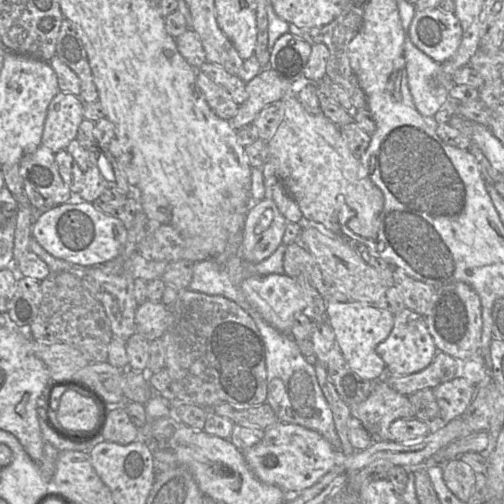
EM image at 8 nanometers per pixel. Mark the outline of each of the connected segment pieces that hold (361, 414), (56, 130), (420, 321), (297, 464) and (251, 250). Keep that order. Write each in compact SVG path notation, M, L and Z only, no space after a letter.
M382 378L366 400L350 406L351 416L360 420L374 441L389 440L389 428L397 419L416 418L409 397L392 389Z
M61 91L56 94L48 106L41 145L57 153L76 140L78 127L84 119L84 104L73 94Z
M408 308L394 315L394 325L389 336L376 347L376 352L386 364L387 375L408 375L425 369L438 352L425 318Z
M277 422L265 429L263 439L243 452L253 474L262 482L277 486L293 495L315 485L337 465L337 451L320 433L297 424Z
M273 200L253 202L243 227L241 258L251 264L265 260L283 244L287 224Z

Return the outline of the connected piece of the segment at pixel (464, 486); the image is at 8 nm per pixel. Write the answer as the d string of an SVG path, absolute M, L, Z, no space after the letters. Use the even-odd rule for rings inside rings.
M452 459L443 465L443 480L448 489L461 501L467 503L476 483L473 469L460 459Z

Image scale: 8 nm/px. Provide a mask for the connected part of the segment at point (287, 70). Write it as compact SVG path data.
M286 33L280 36L270 52L268 67L287 83L294 84L304 77L304 69L312 46L303 39Z

